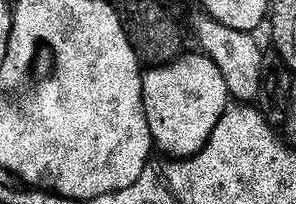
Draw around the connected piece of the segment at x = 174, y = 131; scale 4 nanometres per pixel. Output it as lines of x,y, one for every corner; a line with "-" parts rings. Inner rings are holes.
181,56
171,65
152,67
143,74
144,114
155,148
165,158
183,159
201,153
221,117
230,108
226,79
216,72
216,65
203,56

